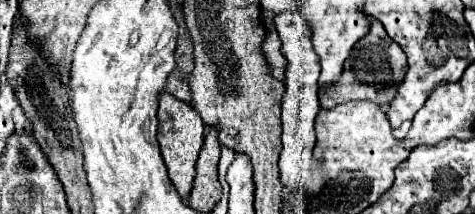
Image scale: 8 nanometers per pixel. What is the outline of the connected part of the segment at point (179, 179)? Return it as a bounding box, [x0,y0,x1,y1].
[158,92,204,198]

